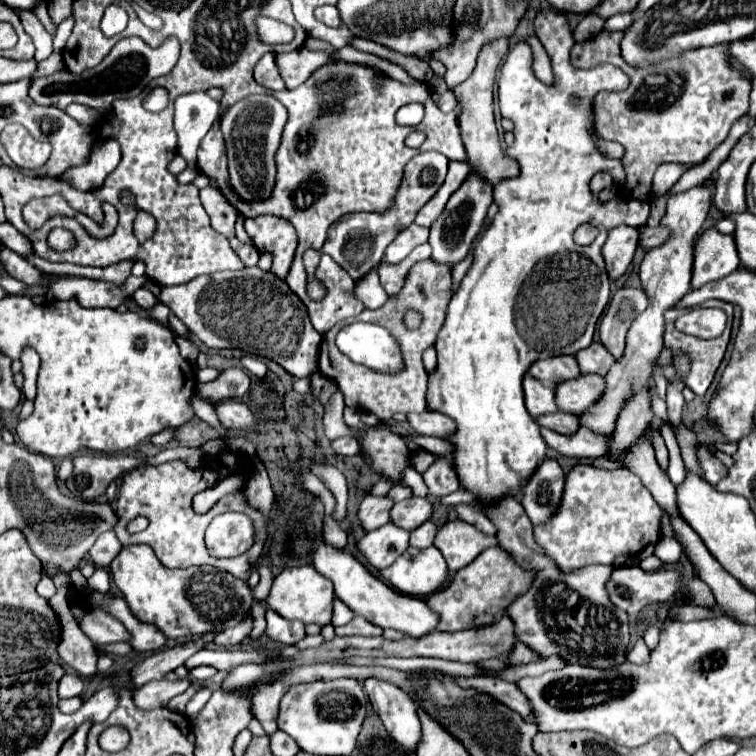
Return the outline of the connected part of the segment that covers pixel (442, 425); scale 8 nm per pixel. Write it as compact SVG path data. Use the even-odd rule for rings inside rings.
M423 411L423 413L409 413L407 415L411 427L419 435L431 435L447 439L455 433L455 421L437 411Z

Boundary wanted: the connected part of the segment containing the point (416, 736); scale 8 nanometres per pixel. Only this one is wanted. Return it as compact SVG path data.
M375 677L365 679L363 687L389 735L405 749L415 751L421 739L421 723L413 697L397 685Z

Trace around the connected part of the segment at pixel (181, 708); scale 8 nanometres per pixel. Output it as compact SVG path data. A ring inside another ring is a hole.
M193 681L193 683L191 683L191 687L189 687L183 695L179 695L179 697L171 699L167 707L169 707L171 711L175 711L175 713L185 713L185 705L187 705L187 701L189 701L189 699L199 691L199 689L203 689L203 685L199 685L199 683L195 683L195 681Z

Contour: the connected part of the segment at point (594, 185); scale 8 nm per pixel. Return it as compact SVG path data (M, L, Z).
M597 173L597 175L593 177L593 181L591 181L591 189L593 189L595 193L599 193L601 189L611 187L611 185L613 185L613 179L611 179L609 173Z

